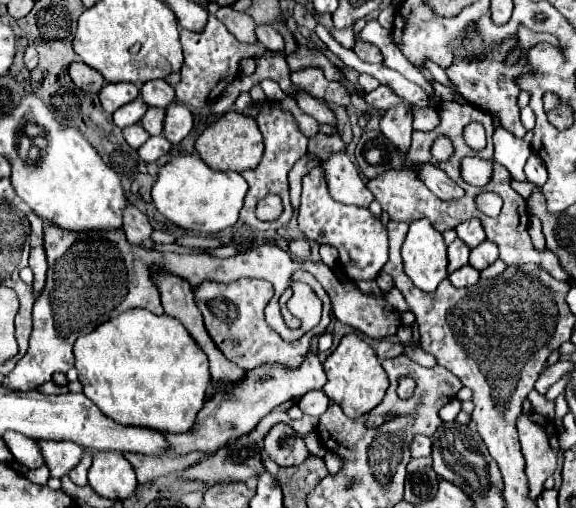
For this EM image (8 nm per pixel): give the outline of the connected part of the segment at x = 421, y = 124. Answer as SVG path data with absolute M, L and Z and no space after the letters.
M412 104L412 114L414 130L430 131L439 124L438 112L431 107L420 108Z

